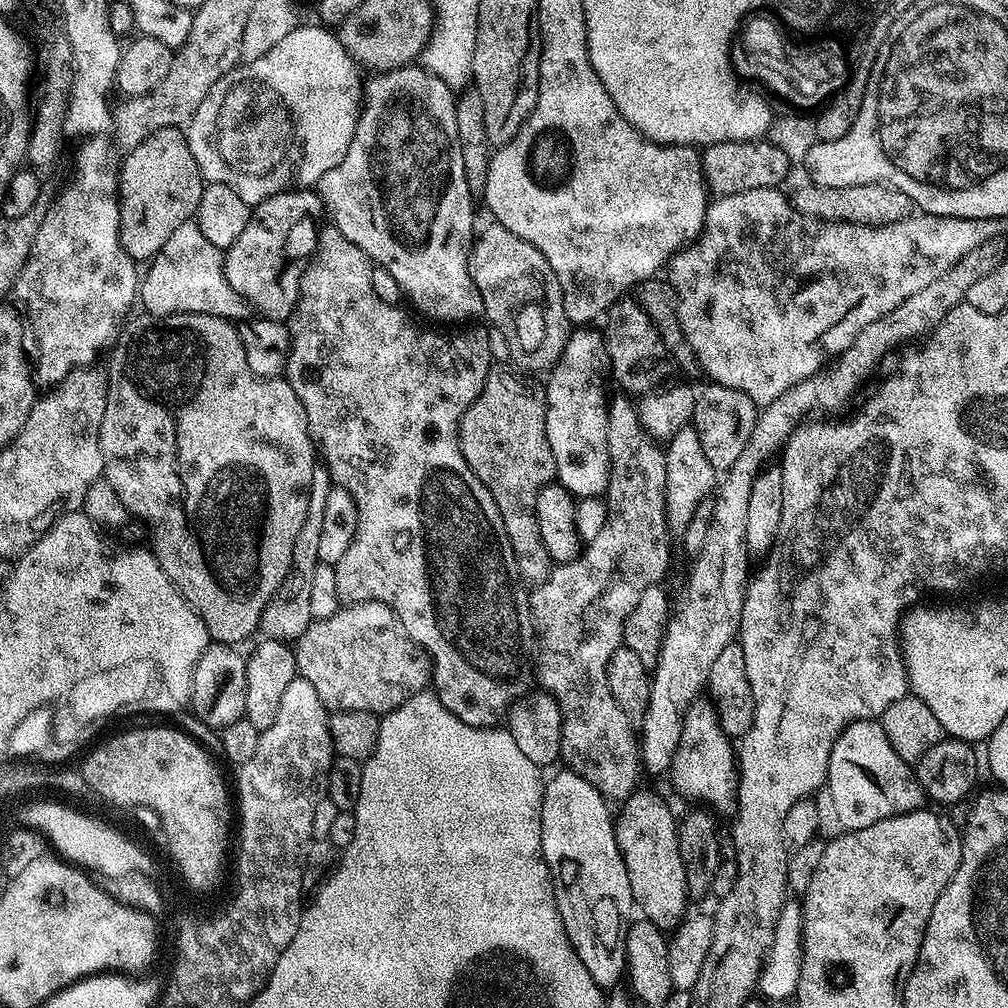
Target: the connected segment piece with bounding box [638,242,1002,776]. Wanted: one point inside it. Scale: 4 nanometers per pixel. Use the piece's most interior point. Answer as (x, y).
(719, 582)

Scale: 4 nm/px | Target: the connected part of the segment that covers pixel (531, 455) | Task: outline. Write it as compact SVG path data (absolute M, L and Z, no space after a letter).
M493 367L489 372L482 390L476 401L466 410L460 419L460 449L474 474L490 490L498 510L502 514L502 522L508 531L510 546L514 550L516 570L521 577L529 580L529 585L535 586L548 579L548 573L554 567L554 561L548 557L548 550L542 540L536 521L536 499L547 484L557 479L554 454L546 438L545 403L539 395L536 396L512 372L503 372L503 367Z

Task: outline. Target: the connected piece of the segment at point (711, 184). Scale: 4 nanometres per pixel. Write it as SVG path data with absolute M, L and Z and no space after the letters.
M767 139L731 140L721 144L707 145L700 152L700 169L704 172L705 185L713 197L742 194L746 190L780 188L788 176L790 162L778 146L768 143Z

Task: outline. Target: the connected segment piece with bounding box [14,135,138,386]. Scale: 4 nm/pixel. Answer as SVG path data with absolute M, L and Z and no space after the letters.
M107 135L104 136L81 142L76 152L76 188L66 189L64 196L47 205L48 214L38 228L32 253L16 278L14 296L24 303L30 340L36 343L34 368L39 383L48 384L44 386L55 386L74 369L95 361L92 359L96 351L113 341L118 325L129 315L127 312L131 310L132 303L135 305L138 300L138 264L120 247L120 208L116 197L118 172L115 167L108 165L110 140Z

